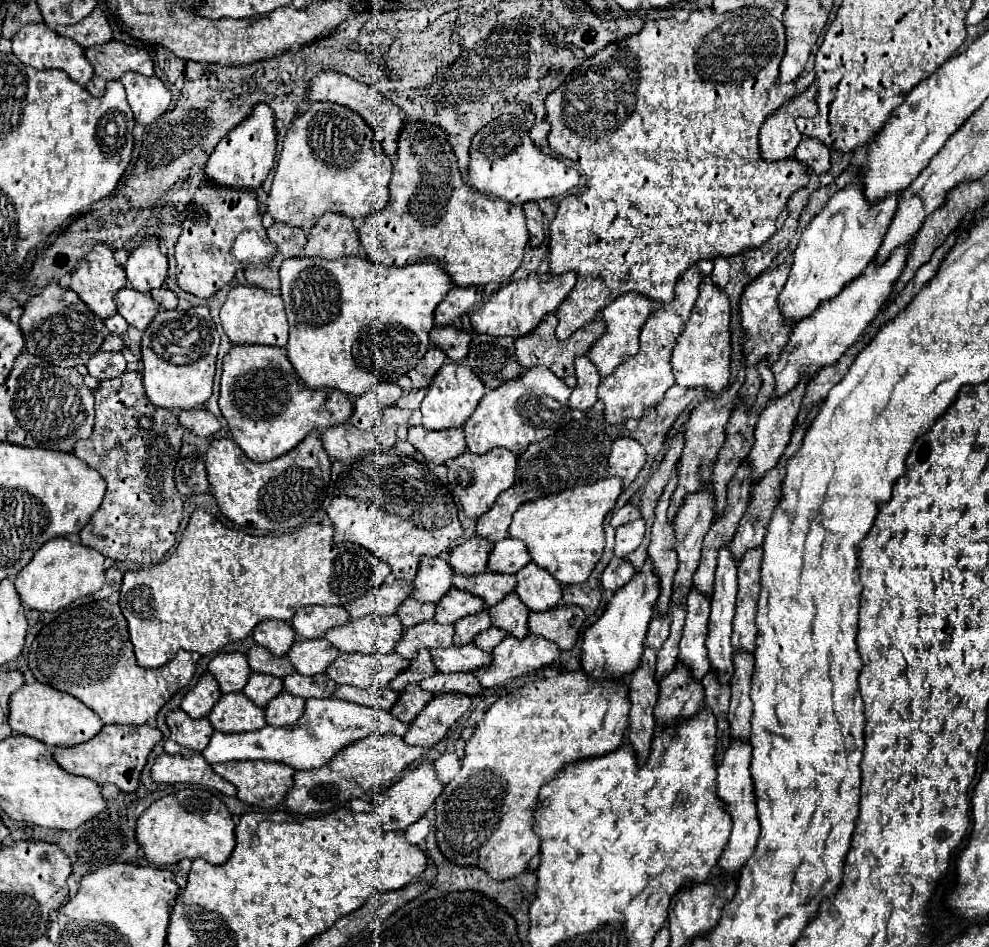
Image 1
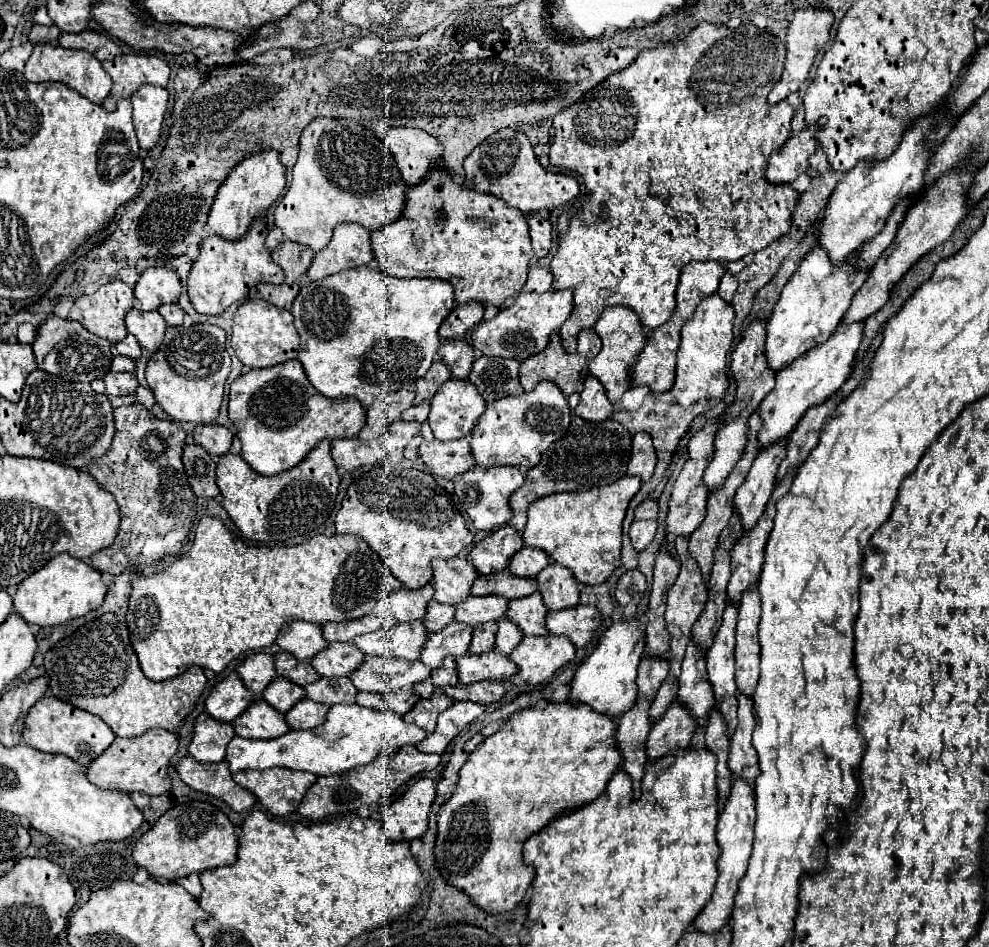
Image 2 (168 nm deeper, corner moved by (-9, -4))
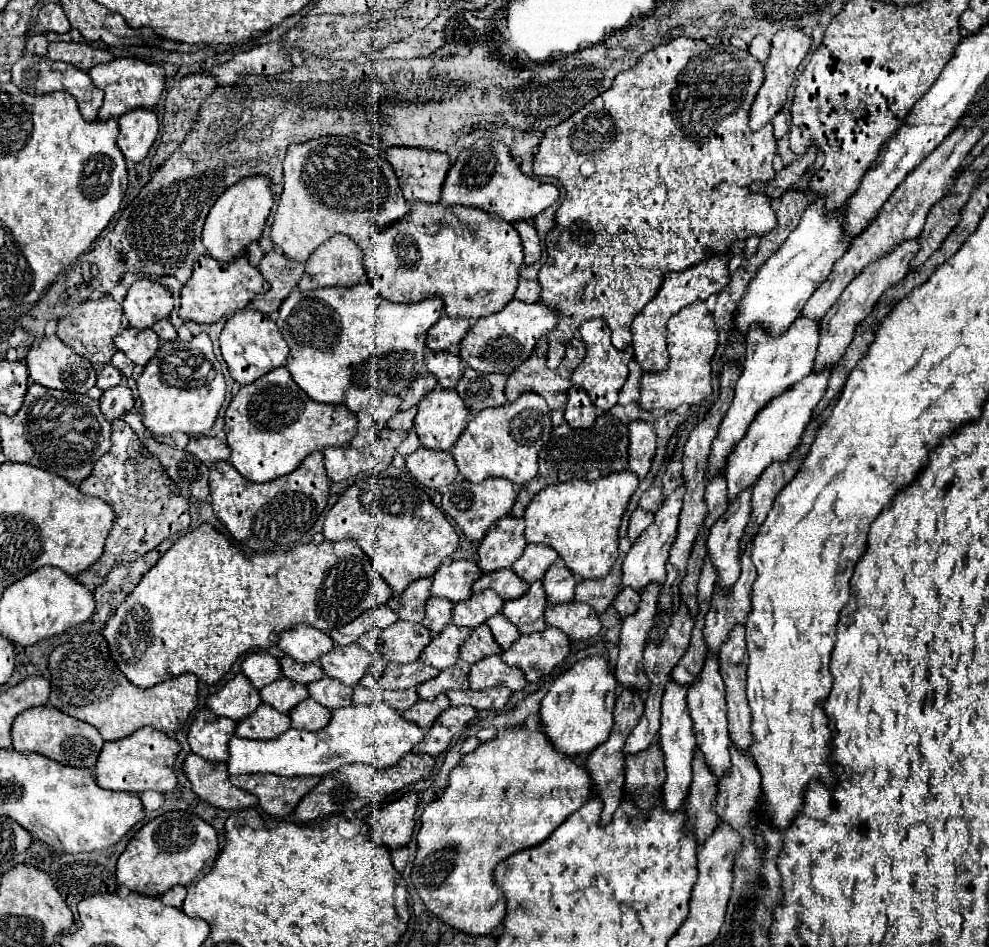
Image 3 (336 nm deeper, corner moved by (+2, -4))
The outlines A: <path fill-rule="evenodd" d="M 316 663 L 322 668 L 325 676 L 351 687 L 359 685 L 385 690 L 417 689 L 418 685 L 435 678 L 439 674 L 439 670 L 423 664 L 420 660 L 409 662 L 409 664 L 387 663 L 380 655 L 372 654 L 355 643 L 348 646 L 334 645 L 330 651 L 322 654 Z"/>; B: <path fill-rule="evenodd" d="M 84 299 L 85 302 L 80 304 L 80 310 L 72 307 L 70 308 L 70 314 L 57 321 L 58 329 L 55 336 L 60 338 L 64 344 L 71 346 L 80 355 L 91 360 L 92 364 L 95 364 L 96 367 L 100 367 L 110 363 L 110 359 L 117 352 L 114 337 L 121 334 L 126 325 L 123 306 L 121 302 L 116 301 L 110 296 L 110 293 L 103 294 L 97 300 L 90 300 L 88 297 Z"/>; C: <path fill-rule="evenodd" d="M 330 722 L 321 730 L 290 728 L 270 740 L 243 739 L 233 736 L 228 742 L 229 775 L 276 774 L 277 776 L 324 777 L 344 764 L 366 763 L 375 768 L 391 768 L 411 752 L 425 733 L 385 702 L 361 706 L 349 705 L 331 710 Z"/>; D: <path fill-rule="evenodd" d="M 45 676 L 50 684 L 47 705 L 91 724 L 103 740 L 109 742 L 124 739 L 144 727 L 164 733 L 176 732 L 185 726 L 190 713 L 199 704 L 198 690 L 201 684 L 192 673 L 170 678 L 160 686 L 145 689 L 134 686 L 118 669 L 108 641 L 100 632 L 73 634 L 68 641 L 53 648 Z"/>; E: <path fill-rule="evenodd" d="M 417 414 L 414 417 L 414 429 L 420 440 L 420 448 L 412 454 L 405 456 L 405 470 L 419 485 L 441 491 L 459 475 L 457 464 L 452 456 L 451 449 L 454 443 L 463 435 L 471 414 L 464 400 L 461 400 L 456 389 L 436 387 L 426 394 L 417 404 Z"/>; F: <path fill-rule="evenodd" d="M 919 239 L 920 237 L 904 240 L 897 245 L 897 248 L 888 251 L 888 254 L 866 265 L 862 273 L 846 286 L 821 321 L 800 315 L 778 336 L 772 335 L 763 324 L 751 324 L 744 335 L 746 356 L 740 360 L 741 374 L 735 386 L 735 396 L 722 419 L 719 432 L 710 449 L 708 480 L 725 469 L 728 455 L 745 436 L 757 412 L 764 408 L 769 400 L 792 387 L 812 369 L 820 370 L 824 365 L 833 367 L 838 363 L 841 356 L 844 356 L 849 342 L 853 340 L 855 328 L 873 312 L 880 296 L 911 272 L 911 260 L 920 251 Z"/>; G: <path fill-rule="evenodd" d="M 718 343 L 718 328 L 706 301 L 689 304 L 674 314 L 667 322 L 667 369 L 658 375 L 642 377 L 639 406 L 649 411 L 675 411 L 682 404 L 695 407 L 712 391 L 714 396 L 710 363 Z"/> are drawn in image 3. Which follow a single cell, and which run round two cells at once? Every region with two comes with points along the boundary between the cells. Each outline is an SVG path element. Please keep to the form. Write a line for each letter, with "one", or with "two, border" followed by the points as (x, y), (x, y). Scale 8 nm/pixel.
A: two, border (387, 663), (382, 671), (373, 668), (368, 669), (357, 681), (358, 684)
B: one
C: one
D: one
E: two, border (421, 445), (437, 450), (450, 451)
F: two, border (820, 321), (819, 340), (813, 361), (815, 368)
G: one

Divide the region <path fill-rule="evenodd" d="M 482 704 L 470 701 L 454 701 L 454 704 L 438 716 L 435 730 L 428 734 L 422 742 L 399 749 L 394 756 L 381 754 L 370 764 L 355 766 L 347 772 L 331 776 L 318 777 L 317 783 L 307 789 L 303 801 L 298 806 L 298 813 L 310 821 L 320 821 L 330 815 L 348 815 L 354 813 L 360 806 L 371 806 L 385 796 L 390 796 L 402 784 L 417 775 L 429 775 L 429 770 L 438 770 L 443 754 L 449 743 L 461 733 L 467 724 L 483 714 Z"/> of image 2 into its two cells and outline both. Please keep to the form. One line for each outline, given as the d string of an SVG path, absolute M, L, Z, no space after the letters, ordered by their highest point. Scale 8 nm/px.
M454 701L454 704L438 716L435 730L428 734L422 742L416 744L419 752L443 754L449 743L461 733L467 724L483 714L482 704L470 701Z
M416 745L399 749L394 756L381 754L370 764L355 766L347 772L331 776L318 777L317 783L307 789L303 801L298 806L298 813L310 821L320 821L330 815L348 815L360 806L371 806L385 796L390 796L402 784L417 775L429 775L429 770L438 770L441 757L435 753L419 752Z

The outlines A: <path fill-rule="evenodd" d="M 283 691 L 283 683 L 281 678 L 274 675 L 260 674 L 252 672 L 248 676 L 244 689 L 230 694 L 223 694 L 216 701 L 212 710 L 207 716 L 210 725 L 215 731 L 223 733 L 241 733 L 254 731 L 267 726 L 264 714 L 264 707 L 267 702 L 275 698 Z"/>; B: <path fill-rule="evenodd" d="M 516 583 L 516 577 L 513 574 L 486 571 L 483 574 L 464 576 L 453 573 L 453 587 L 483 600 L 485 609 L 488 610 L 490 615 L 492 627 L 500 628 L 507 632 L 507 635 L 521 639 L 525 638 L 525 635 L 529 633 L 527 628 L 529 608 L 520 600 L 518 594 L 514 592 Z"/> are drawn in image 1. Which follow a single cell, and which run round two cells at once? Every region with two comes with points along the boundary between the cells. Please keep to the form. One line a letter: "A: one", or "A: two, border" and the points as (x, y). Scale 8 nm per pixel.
A: two, border (241, 690), (249, 699), (263, 708)
B: two, border (513, 591), (500, 600), (487, 609)

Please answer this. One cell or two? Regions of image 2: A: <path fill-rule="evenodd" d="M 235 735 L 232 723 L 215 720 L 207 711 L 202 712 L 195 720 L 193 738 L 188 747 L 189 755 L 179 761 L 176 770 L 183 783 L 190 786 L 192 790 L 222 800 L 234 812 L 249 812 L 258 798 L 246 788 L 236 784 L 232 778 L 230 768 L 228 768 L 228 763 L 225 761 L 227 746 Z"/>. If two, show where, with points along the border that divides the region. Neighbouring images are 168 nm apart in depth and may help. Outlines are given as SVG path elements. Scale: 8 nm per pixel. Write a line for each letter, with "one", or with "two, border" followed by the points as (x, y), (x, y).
A: two, border (189, 755), (203, 762), (224, 761)

